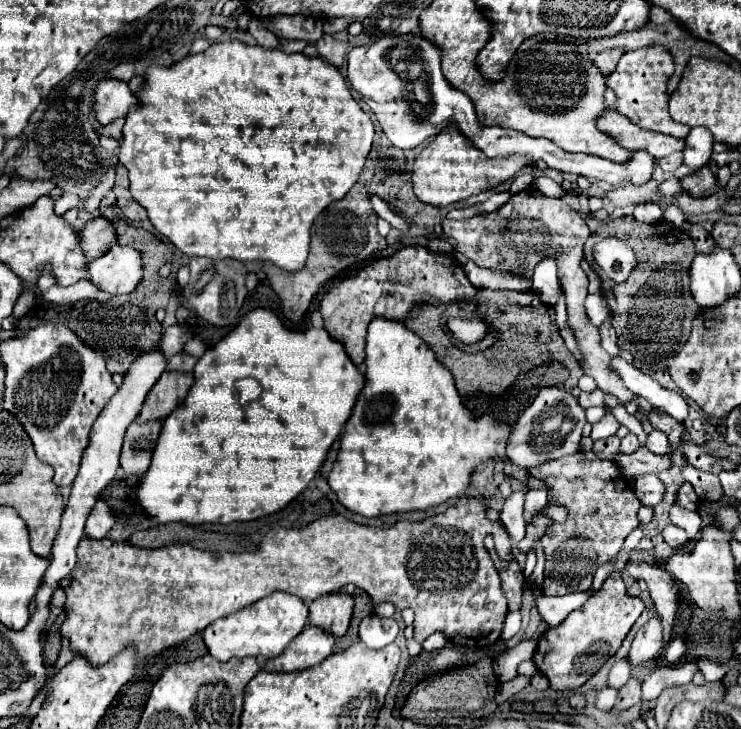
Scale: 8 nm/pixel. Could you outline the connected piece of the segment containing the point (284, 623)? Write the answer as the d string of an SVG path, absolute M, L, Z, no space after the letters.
M275 591L261 601L235 611L227 617L213 621L203 631L203 641L209 653L219 661L229 661L231 657L263 657L273 659L285 651L285 647L305 629L307 625L307 605L297 599L297 595L289 595L287 591Z

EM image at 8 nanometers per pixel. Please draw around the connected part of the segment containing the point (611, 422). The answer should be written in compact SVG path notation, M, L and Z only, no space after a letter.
M605 413L605 417L593 425L593 431L591 431L591 439L597 441L597 439L607 439L611 435L615 435L615 431L619 429L619 423L617 419L611 415L611 413Z

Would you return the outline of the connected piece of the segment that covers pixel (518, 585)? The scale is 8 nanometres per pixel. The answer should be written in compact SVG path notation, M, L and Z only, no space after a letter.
M491 535L485 539L485 547L487 547L491 559L495 561L495 567L501 569L501 581L503 581L505 597L507 597L507 601L509 601L509 611L519 611L519 609L521 609L521 599L523 599L523 585L525 585L525 575L523 575L523 571L519 569L517 561L503 563L503 561L497 557L495 547L493 547L493 537L491 537Z

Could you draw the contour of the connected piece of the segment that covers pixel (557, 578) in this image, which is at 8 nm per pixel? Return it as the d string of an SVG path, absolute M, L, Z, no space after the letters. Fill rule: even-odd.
M581 451L529 469L533 477L543 477L555 491L557 505L569 507L567 521L553 523L541 539L545 551L545 595L565 595L589 589L597 567L613 559L623 547L625 537L639 525L637 509L641 503L637 503L637 495L633 495L631 485L623 477L605 477L611 475L611 471L619 471L613 461L591 461L585 459Z

